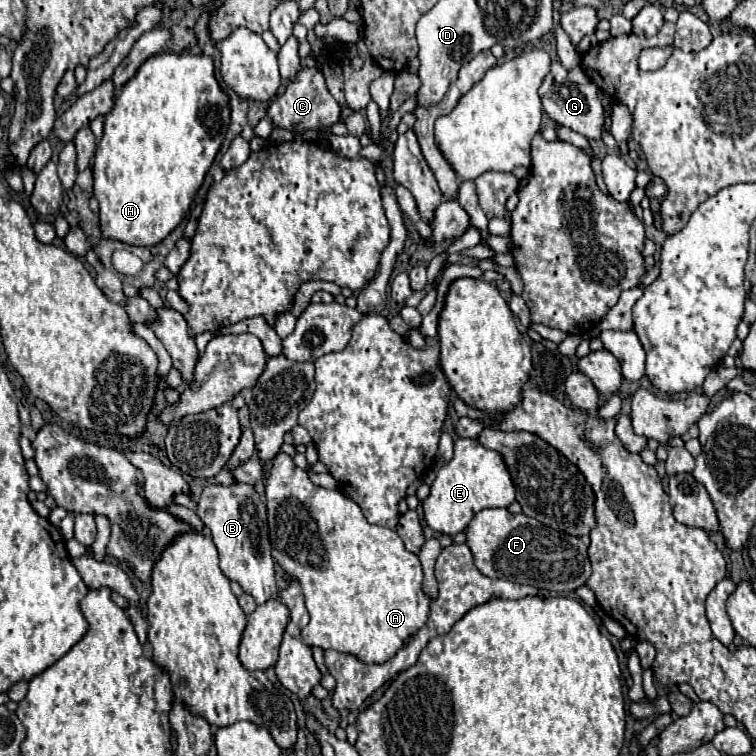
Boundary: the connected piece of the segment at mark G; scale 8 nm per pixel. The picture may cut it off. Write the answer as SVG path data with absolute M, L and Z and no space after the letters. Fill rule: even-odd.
M554 59L550 65L550 73L544 77L538 89L538 95L540 95L544 111L548 113L552 121L572 131L578 131L580 135L588 139L600 139L602 127L604 127L604 109L598 99L598 87L594 87L594 83L578 85L578 83L568 81L568 69L564 69L562 63Z

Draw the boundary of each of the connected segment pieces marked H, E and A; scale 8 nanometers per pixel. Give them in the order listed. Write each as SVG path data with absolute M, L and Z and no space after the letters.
M158 53L154 57L150 57L146 63L142 63L142 67L138 69L138 73L134 75L134 79L130 79L120 93L114 99L114 107L112 111L106 115L104 121L104 135L100 139L100 145L96 149L96 159L92 165L92 173L94 173L94 199L98 201L98 217L100 217L100 229L102 235L106 239L116 239L116 241L124 241L130 245L158 245L160 241L164 241L170 231L174 231L178 227L178 223L182 221L182 217L188 213L190 203L196 195L196 191L200 189L206 171L210 169L222 141L226 135L230 123L230 105L228 105L228 97L224 95L222 87L218 85L216 77L214 77L214 61L206 55L190 55L190 53Z
M456 439L454 457L436 471L430 495L422 501L424 521L430 529L446 535L458 535L468 527L472 517L488 507L508 507L516 497L514 483L506 471L502 455L482 447L476 439Z
M284 451L272 461L266 483L266 503L272 555L282 565L286 579L296 577L302 585L306 609L310 613L310 623L302 629L302 639L308 647L350 653L362 663L386 663L426 625L432 597L422 589L424 571L418 555L406 551L394 529L368 523L362 509L352 499L336 489L330 491L314 485L308 473L298 469L294 459Z

